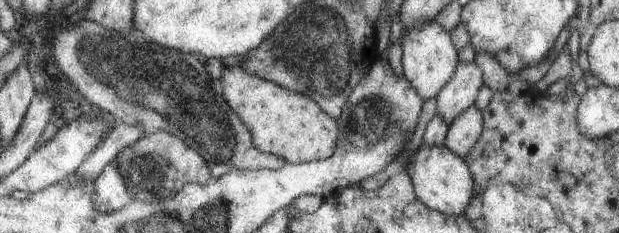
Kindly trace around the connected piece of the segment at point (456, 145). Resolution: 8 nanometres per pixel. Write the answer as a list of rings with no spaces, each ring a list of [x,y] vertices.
[[[472,105],[449,125],[444,145],[460,157],[466,158],[468,150],[474,146],[482,132],[482,111]]]

